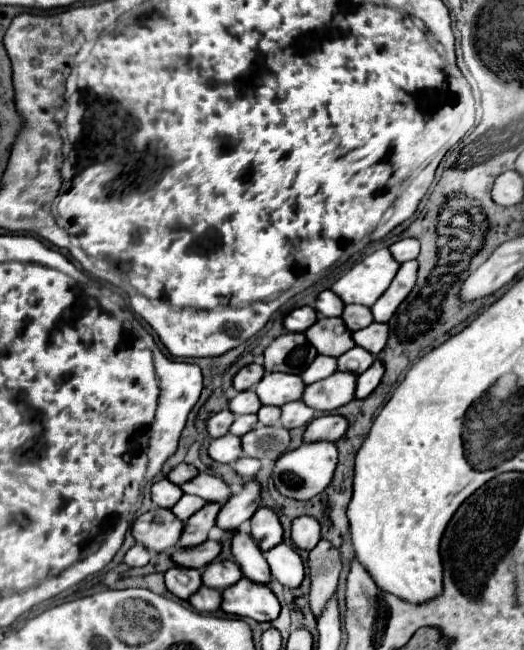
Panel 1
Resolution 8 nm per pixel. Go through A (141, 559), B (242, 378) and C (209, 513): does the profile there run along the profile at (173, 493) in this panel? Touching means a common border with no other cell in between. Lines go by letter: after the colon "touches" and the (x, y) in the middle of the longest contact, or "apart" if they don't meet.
A: apart
B: apart
C: apart

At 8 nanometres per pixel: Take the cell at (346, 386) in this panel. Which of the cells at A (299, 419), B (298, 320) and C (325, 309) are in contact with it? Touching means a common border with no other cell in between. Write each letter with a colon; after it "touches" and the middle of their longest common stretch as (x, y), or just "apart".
A: touches (307, 405)
B: apart
C: apart

